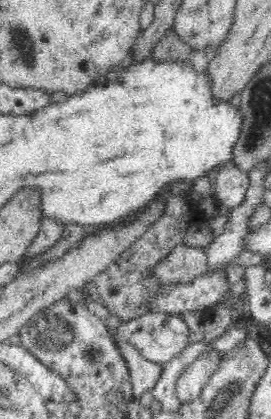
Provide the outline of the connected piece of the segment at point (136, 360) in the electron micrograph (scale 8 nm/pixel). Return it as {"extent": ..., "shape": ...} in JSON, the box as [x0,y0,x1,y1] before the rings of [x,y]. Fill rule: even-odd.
{"extent":[110,328,164,401],"shape":[[[110,328],[111,334],[116,338],[116,346],[120,350],[120,354],[124,356],[124,360],[129,368],[130,380],[133,386],[134,399],[139,401],[144,394],[153,392],[154,386],[158,384],[158,380],[164,374],[164,364],[152,362],[135,347],[131,347],[130,343],[120,339],[116,334],[116,329]]]}

